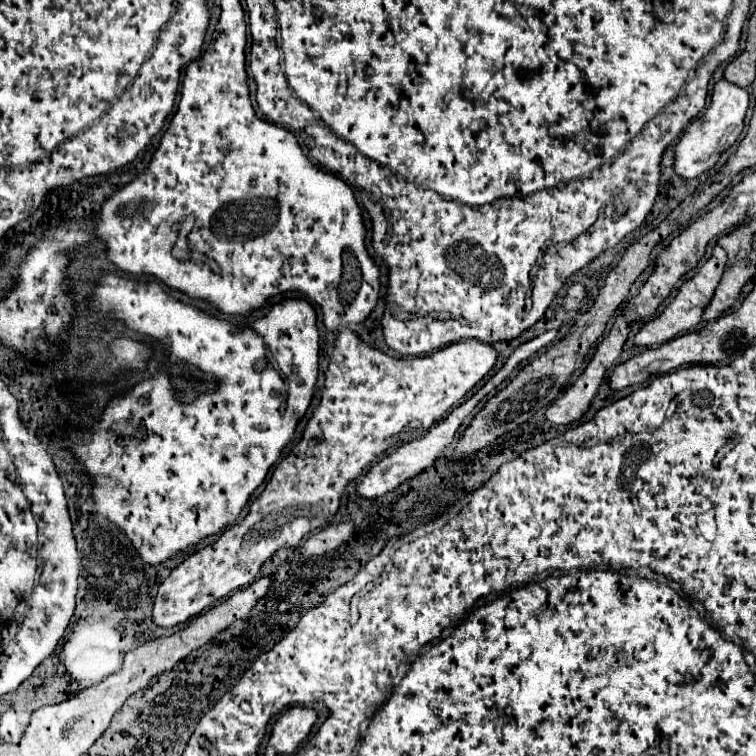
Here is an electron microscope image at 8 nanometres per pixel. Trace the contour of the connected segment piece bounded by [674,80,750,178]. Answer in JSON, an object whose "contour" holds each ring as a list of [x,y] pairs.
{"contour":[[[718,80],[714,84],[710,106],[706,108],[706,112],[700,118],[696,118],[688,124],[688,128],[684,130],[684,134],[678,138],[678,142],[674,146],[674,172],[678,176],[696,178],[702,172],[708,172],[720,160],[720,154],[738,140],[738,136],[744,128],[748,100],[750,98],[744,88],[738,88],[726,80]]]}

